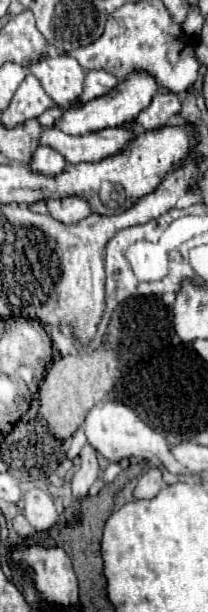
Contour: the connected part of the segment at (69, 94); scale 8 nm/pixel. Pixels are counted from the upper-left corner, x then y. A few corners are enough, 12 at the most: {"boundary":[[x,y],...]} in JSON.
{"boundary":[[42,57],[28,65],[60,107],[76,107],[82,93],[78,61]]}

